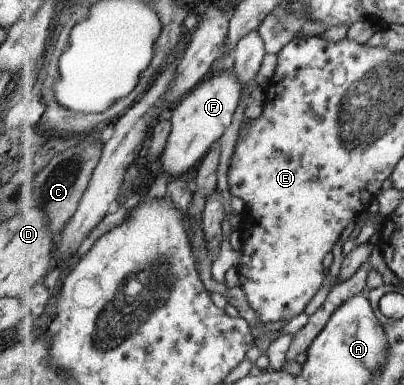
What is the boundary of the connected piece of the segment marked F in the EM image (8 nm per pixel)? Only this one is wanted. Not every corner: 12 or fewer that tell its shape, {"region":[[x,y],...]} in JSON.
{"region":[[234,69],[202,80],[171,109],[160,155],[178,178],[232,125]]}

